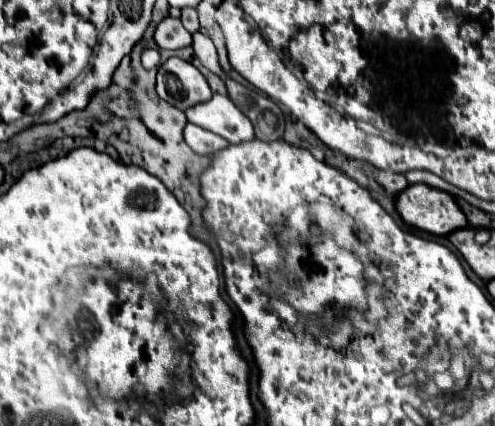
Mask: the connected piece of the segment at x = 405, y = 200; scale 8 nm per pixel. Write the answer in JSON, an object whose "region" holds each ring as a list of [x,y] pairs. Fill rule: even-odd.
{"region":[[[408,185],[394,205],[406,225],[434,235],[450,235],[466,227],[466,217],[454,197],[426,185]]]}

